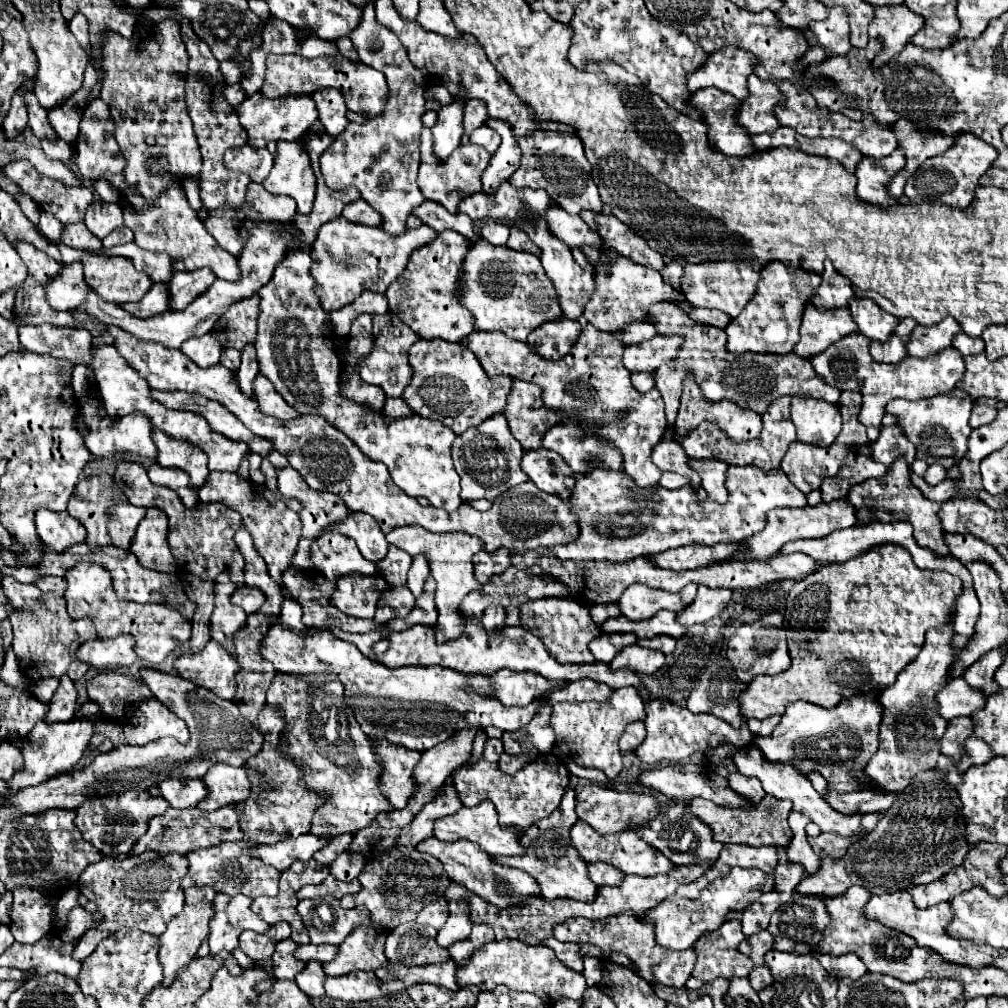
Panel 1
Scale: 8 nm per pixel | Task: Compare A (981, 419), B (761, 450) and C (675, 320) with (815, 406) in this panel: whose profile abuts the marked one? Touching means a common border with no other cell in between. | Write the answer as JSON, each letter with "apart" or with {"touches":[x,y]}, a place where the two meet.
{"A":"apart","B":{"touches":[795,429]},"C":{"touches":[814,398]}}

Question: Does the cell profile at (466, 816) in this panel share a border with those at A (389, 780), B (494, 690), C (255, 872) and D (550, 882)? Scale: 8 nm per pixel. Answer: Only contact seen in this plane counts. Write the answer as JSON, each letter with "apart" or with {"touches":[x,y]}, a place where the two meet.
{"A":"apart","B":"apart","C":"apart","D":{"touches":[514,855]}}

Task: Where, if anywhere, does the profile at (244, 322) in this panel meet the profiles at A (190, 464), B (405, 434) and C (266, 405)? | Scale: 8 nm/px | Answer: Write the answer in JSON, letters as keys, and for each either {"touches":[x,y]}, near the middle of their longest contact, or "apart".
{"A":"apart","B":{"touches":[257,317]},"C":"apart"}

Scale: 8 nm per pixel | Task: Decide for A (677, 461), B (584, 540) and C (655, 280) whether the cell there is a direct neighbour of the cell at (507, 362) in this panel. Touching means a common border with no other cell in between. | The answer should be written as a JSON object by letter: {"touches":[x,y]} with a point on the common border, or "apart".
{"A":{"touches":[651,456]},"B":{"touches":[634,480]},"C":{"touches":[600,329]}}

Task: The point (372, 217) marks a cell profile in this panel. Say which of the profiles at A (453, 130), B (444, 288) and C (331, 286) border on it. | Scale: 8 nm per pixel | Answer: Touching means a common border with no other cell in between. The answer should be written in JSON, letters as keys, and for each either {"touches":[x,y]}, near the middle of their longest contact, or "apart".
{"A":"apart","B":"apart","C":{"touches":[358,224]}}

